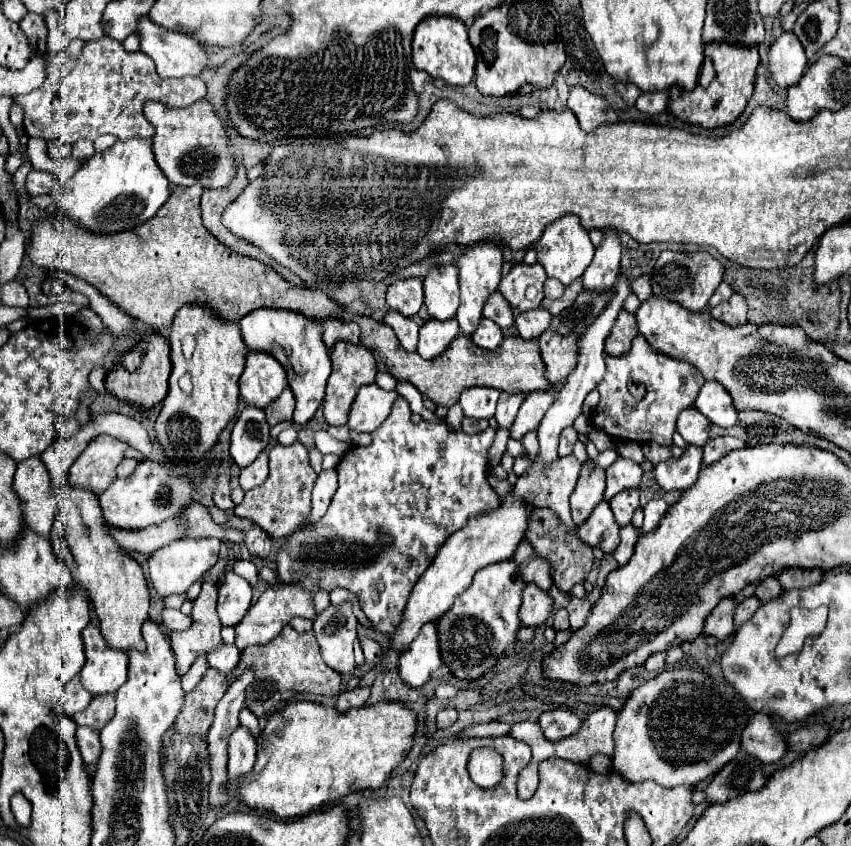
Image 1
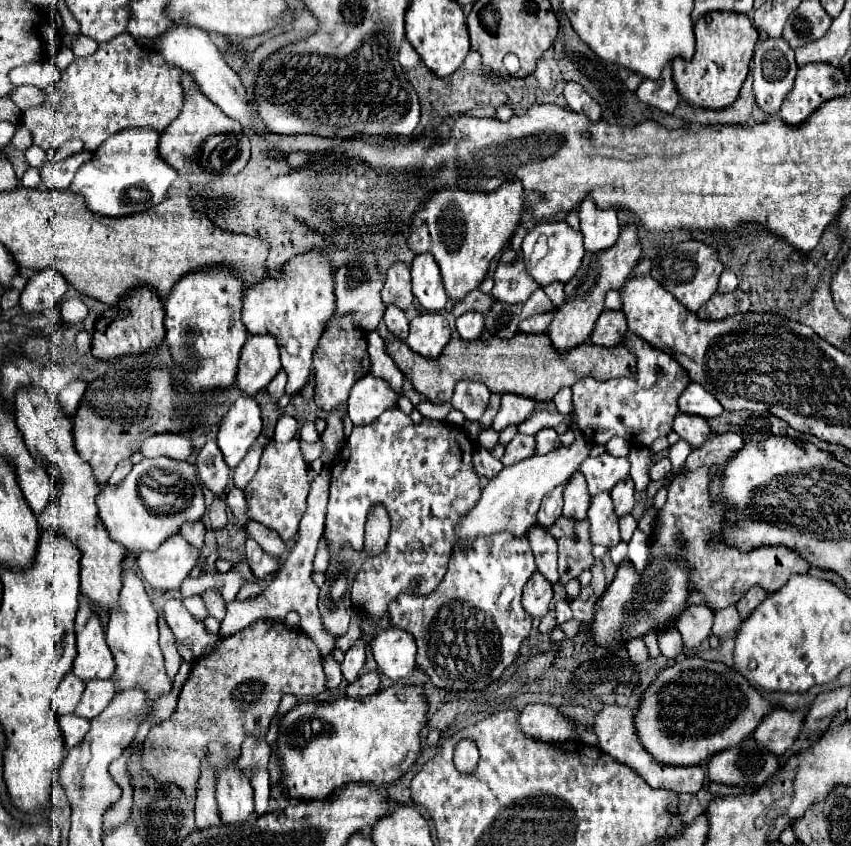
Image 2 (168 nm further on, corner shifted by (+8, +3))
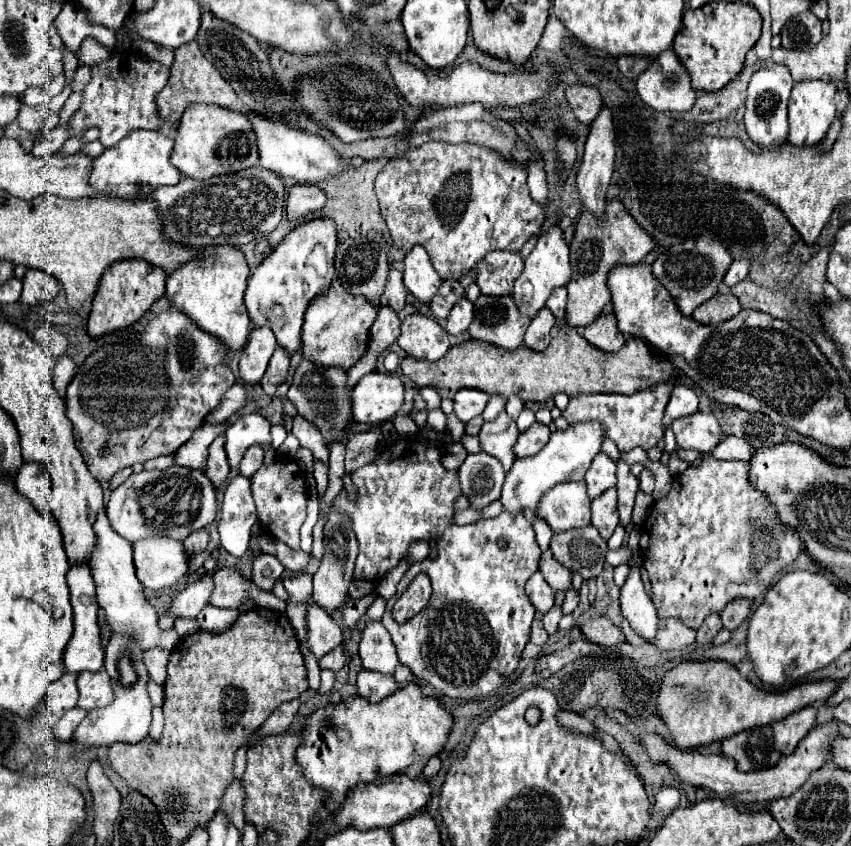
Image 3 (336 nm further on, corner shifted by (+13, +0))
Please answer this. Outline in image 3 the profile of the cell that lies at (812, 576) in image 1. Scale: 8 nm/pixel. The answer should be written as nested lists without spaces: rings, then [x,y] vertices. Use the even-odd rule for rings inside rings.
[[[710,454],[702,456],[698,468],[690,466],[674,478],[670,492],[654,502],[642,524],[640,550],[650,576],[650,598],[658,618],[678,618],[688,628],[698,630],[708,614],[720,612],[730,600],[762,596],[770,582],[788,568],[802,550],[800,536],[794,528],[780,522],[776,506],[748,482],[748,462],[718,460]]]

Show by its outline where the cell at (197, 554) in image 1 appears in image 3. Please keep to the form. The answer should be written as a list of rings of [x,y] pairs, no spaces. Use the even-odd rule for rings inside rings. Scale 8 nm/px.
[[[172,538],[138,540],[134,546],[134,568],[144,588],[160,590],[174,586],[188,572],[188,554],[182,542]]]

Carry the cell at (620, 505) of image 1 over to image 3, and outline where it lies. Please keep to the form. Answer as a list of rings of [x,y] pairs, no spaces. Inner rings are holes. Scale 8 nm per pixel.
[[[618,460],[618,512],[620,512],[620,524],[628,528],[634,508],[634,498],[638,492],[638,478],[630,472],[630,464],[624,460]]]

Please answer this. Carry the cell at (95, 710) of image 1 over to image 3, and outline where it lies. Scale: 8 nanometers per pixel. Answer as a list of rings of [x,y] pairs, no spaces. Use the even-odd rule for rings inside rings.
[[[84,670],[78,674],[76,682],[78,682],[78,692],[80,692],[78,706],[84,710],[104,708],[114,700],[112,684],[104,670],[98,670],[98,672]]]

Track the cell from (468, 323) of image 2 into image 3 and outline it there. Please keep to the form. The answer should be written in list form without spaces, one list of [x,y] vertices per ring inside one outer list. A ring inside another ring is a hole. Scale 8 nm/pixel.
[[[464,296],[464,298],[460,298],[456,304],[454,304],[454,308],[450,310],[450,314],[448,314],[448,320],[446,320],[446,332],[448,334],[454,334],[454,336],[458,336],[458,334],[462,334],[462,332],[466,332],[468,330],[468,324],[472,322],[472,302]]]

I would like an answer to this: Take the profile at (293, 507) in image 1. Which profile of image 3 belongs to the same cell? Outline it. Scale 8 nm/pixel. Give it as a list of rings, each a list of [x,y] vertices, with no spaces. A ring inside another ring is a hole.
[[[274,460],[270,466],[262,466],[252,478],[252,496],[258,508],[262,528],[274,538],[282,540],[290,548],[300,548],[300,526],[306,520],[308,482],[296,460]]]

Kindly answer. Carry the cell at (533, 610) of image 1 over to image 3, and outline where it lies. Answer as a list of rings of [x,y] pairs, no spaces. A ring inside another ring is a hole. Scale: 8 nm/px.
[[[540,572],[532,574],[532,578],[526,582],[526,594],[540,614],[546,614],[554,606],[554,590]]]

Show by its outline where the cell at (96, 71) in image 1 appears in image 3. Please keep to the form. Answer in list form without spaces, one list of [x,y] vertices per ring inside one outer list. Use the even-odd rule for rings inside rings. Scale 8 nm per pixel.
[[[132,50],[114,52],[110,60],[94,66],[92,80],[84,88],[82,108],[70,120],[70,136],[82,134],[88,128],[98,128],[104,148],[112,148],[132,130],[160,130],[164,120],[160,120],[156,112],[154,98],[156,92],[160,92],[160,88],[168,82],[168,72],[170,70],[166,66],[142,60]]]

